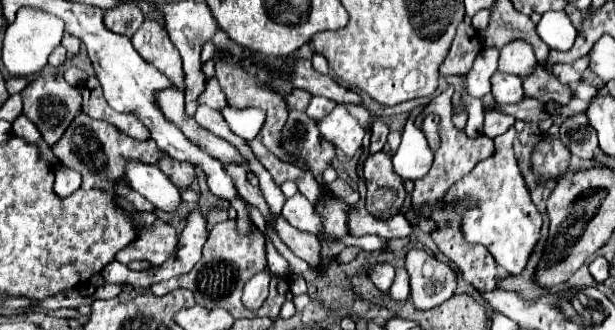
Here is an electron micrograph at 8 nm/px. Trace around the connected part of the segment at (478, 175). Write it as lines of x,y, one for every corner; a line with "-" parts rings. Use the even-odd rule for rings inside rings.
509,129
501,137
495,137
495,155
477,163
477,167
453,185
447,193
447,201
457,203
457,211
463,213
463,233
469,243
485,245
493,259
511,275
521,275
527,267
531,253
541,237
541,213
529,199
529,189
521,177
513,155
515,129

